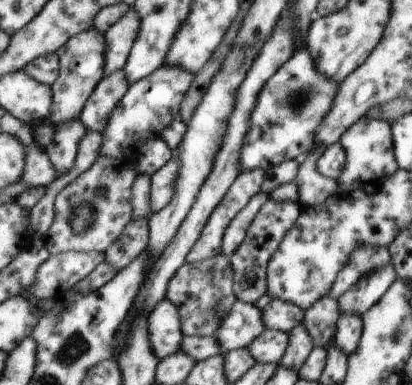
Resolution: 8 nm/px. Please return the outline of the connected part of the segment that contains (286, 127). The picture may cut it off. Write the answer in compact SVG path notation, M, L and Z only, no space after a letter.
M307 46L300 48L276 73L266 82L259 93L252 115L249 119L249 129L245 133L241 149L241 172L256 168L268 171L285 161L301 160L315 146L315 135L321 121L332 107L332 102L339 90L339 83L328 79L317 70L314 58Z

